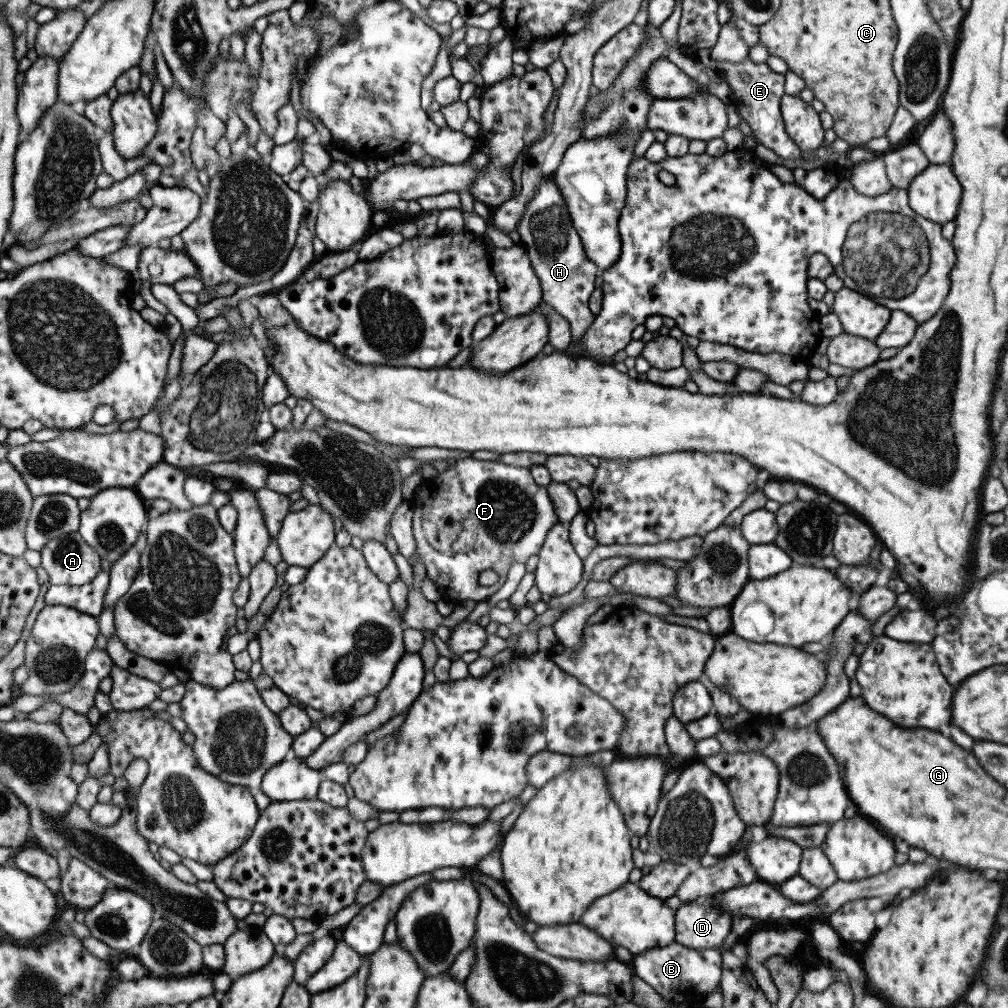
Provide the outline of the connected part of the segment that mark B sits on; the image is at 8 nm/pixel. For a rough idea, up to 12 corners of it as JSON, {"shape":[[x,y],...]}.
{"shape":[[673,942],[634,955],[631,970],[660,998],[720,982],[717,948]]}

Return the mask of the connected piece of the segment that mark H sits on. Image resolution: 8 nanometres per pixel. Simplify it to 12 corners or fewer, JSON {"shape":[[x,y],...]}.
{"shape":[[551,175],[515,230],[578,342],[600,271]]}

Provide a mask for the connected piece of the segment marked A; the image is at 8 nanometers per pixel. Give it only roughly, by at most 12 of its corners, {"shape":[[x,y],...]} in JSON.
{"shape":[[77,532],[40,548],[51,585],[82,585],[99,556]]}

